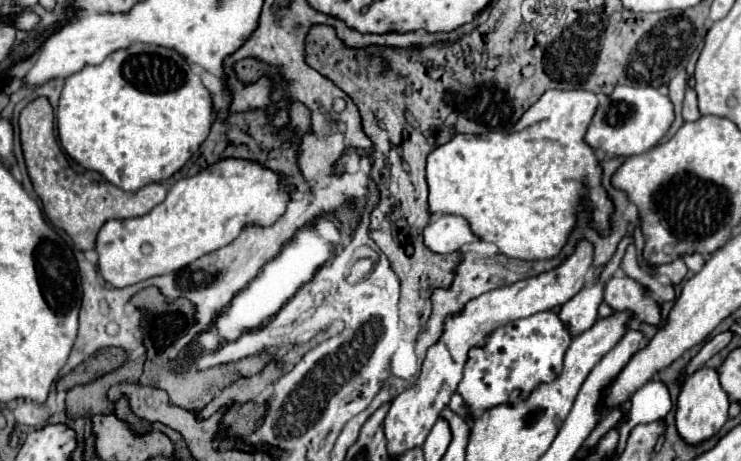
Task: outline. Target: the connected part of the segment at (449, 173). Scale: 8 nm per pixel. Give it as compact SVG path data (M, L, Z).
M550 89L546 91L522 117L516 125L520 125L520 129L512 129L510 133L500 133L500 131L492 131L492 133L480 133L480 135L456 135L452 137L452 141L436 147L428 157L426 157L426 181L428 181L428 211L430 215L438 215L438 213L444 213L444 215L460 215L468 221L472 233L482 239L482 241L488 241L488 243L494 243L498 247L498 253L506 255L506 257L514 257L514 259L526 259L526 261L536 261L536 259L552 259L560 253L560 249L566 245L568 241L568 233L574 229L576 225L576 213L580 209L580 199L586 195L588 191L588 199L590 199L590 205L594 207L594 225L600 229L602 235L606 235L610 231L610 215L612 215L612 203L610 199L606 197L602 185L600 185L600 165L598 165L598 159L594 157L594 151L586 145L584 141L584 133L596 113L596 107L598 107L598 99L592 91L586 91L586 89L572 89L572 91L560 91L560 89Z

